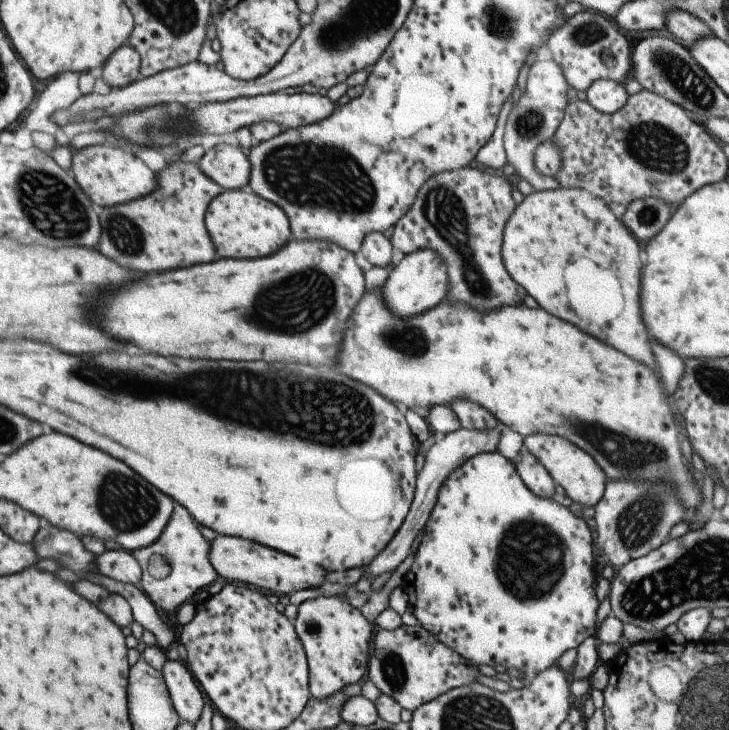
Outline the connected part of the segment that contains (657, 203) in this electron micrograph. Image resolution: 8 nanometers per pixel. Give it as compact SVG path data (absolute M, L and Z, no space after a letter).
M645 197L630 202L622 214L625 228L645 246L666 225L673 207L661 199Z

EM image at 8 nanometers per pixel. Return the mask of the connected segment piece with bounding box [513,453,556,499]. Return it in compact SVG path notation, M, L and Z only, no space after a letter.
M529 453L523 454L519 462L513 464L523 484L537 496L550 498L555 490L555 483L544 466Z

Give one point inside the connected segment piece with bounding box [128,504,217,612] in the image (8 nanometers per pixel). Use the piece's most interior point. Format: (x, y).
(180, 542)

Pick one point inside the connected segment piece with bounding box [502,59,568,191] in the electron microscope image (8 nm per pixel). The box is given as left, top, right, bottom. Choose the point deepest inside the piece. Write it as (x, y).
(539, 111)

